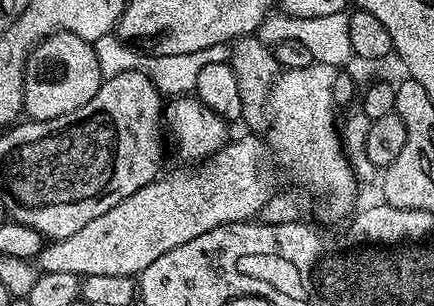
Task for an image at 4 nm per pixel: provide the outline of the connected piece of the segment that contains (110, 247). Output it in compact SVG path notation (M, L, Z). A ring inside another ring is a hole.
M254 134L233 140L193 166L182 166L186 168L179 172L167 171L148 186L140 186L136 194L128 194L124 202L116 202L108 214L92 218L76 234L47 243L36 257L37 267L42 272L76 274L79 278L92 274L137 277L160 254L168 254L176 246L184 246L184 242L192 242L192 238L208 234L216 226L240 224L257 217L276 191L275 185L266 181L268 148Z

